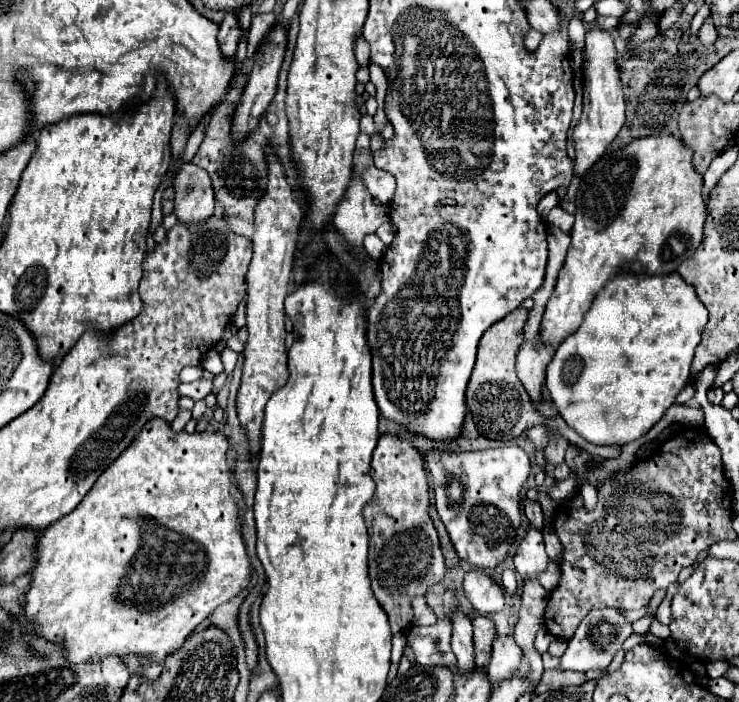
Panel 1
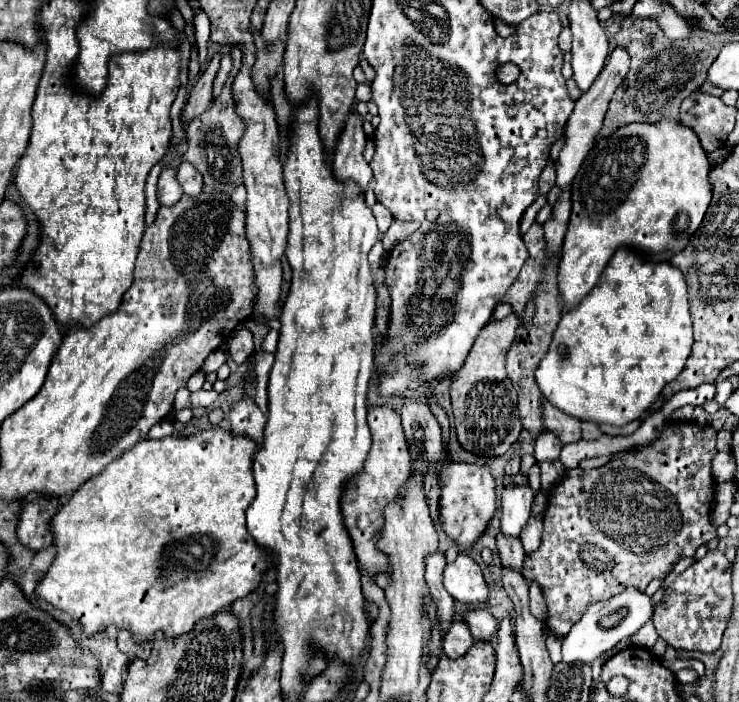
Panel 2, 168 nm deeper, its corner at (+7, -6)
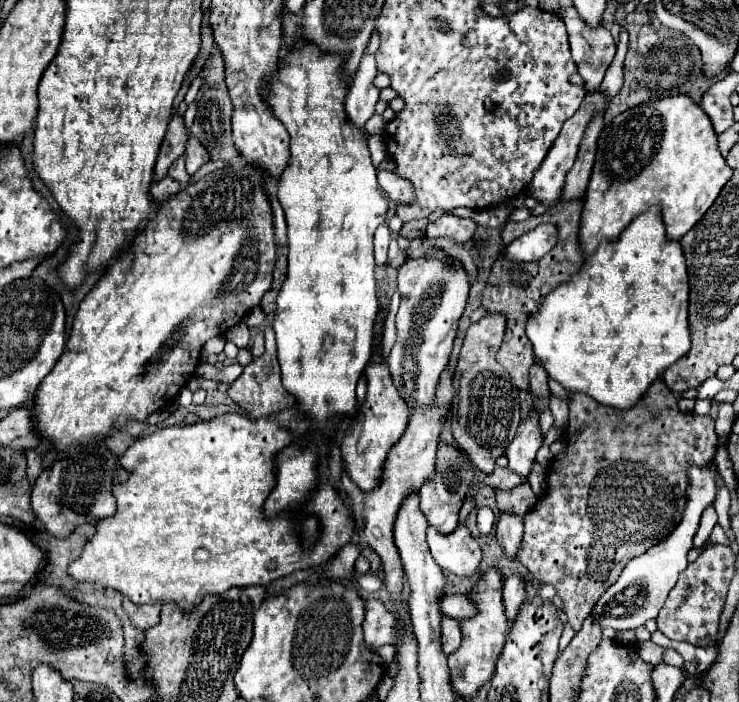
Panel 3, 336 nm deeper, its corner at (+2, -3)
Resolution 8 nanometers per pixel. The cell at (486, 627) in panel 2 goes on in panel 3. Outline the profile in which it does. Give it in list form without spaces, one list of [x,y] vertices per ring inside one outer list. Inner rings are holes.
[[[446,594],[442,598],[442,612],[446,616],[456,618],[456,620],[466,620],[466,618],[472,618],[476,614],[472,600],[468,596],[462,596],[462,594],[456,594],[456,596]]]

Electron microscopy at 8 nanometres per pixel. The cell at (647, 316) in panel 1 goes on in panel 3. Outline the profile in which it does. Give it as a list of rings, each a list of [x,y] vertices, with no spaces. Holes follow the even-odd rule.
[[[654,206],[650,210],[646,210],[644,214],[640,214],[622,234],[618,240],[614,242],[602,242],[596,250],[594,256],[588,256],[584,260],[582,270],[568,280],[568,284],[560,284],[556,290],[552,290],[536,316],[530,318],[526,334],[528,340],[534,346],[534,354],[540,358],[544,370],[548,372],[548,376],[552,380],[556,380],[558,384],[562,384],[568,392],[580,392],[586,396],[592,396],[596,402],[612,406],[612,408],[632,408],[632,404],[636,404],[636,400],[640,400],[640,396],[644,394],[644,390],[648,390],[648,384],[652,384],[652,380],[658,380],[664,370],[668,366],[672,366],[676,360],[680,360],[680,356],[684,356],[690,348],[690,324],[688,324],[688,292],[690,292],[690,284],[688,284],[688,272],[686,272],[686,262],[684,262],[684,254],[680,248],[680,242],[672,242],[666,238],[666,230],[660,218],[660,210]]]

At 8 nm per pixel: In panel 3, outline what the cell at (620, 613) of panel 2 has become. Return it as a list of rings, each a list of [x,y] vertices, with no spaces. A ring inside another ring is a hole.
[[[692,468],[688,472],[690,476],[690,486],[688,486],[688,502],[686,502],[686,510],[684,510],[684,520],[674,528],[674,532],[662,540],[660,544],[648,548],[648,552],[644,552],[642,556],[636,556],[634,560],[630,560],[624,568],[624,572],[620,574],[618,582],[612,584],[604,596],[592,606],[590,616],[600,624],[600,628],[614,628],[616,632],[624,632],[624,630],[634,630],[644,626],[648,620],[656,618],[658,612],[662,610],[668,592],[674,588],[678,574],[688,566],[686,554],[692,548],[692,538],[700,526],[700,516],[704,512],[704,508],[714,500],[716,488],[714,488],[714,476],[712,476],[712,468]]]

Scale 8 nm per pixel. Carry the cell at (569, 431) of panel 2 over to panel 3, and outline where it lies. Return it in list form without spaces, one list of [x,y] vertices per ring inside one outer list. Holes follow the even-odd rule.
[[[532,366],[530,370],[530,392],[534,398],[542,400],[542,398],[550,398],[552,392],[548,388],[548,374],[542,366]]]

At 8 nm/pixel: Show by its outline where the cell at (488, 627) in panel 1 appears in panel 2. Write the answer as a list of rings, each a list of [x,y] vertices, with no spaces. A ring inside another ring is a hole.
[[[453,621],[447,629],[447,635],[443,639],[443,651],[449,659],[459,659],[467,653],[467,649],[473,645],[473,637],[467,631],[463,621]]]

